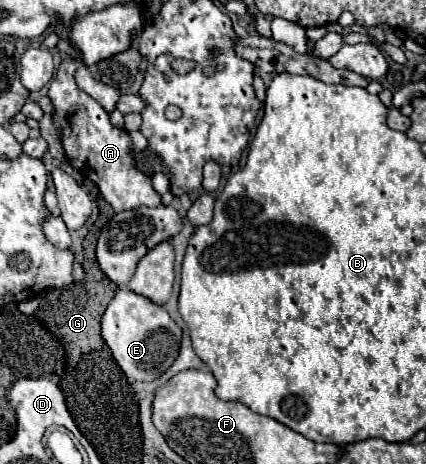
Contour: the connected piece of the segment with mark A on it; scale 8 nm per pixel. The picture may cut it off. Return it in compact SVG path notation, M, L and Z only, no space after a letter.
M79 59L63 61L57 75L53 77L53 81L49 85L49 93L47 93L55 105L53 119L55 119L55 125L63 133L63 149L65 149L69 163L75 169L79 169L85 177L89 177L91 181L97 183L105 201L111 203L111 207L117 213L127 211L127 209L137 209L141 205L157 207L161 203L161 197L153 189L151 179L135 167L135 161L131 155L129 133L113 127L107 111L75 85L73 75L79 65L81 65Z

